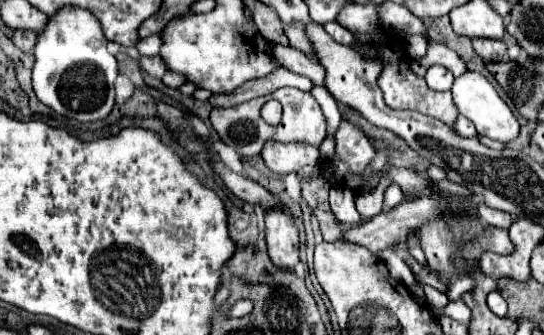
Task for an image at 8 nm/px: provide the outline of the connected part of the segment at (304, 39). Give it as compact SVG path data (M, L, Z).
M290 23L290 25L284 25L284 33L290 41L290 45L302 53L306 53L312 61L318 61L318 55L314 55L314 47L306 35L306 29L302 27L302 23Z

